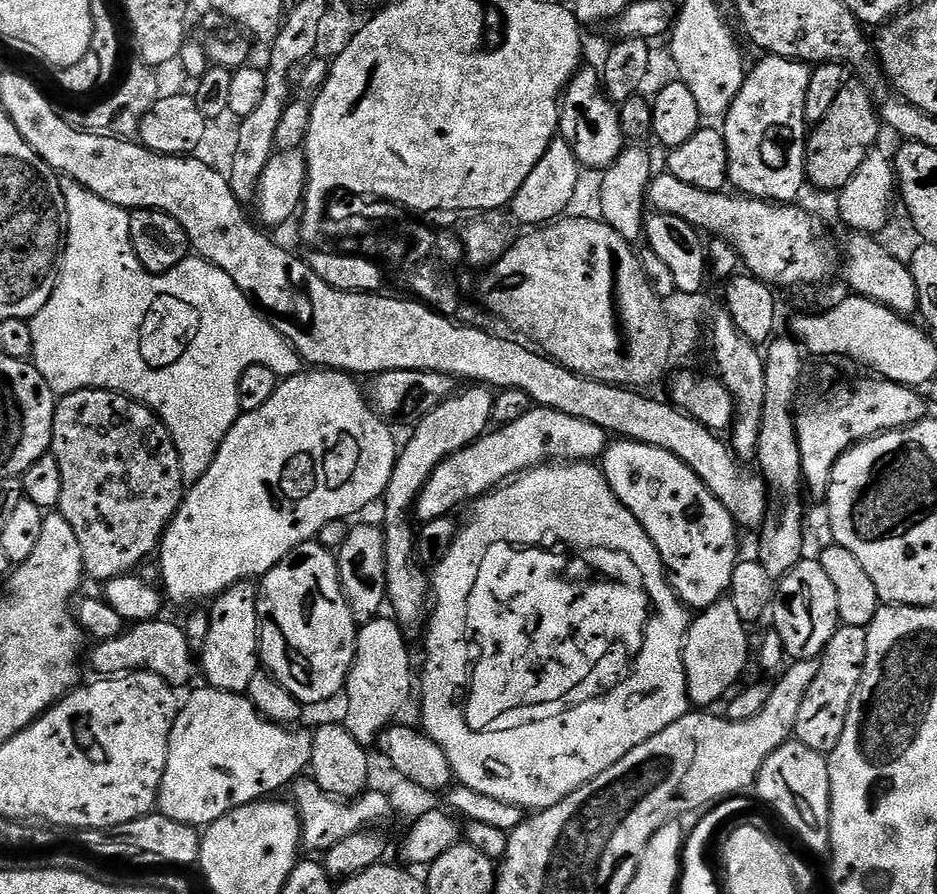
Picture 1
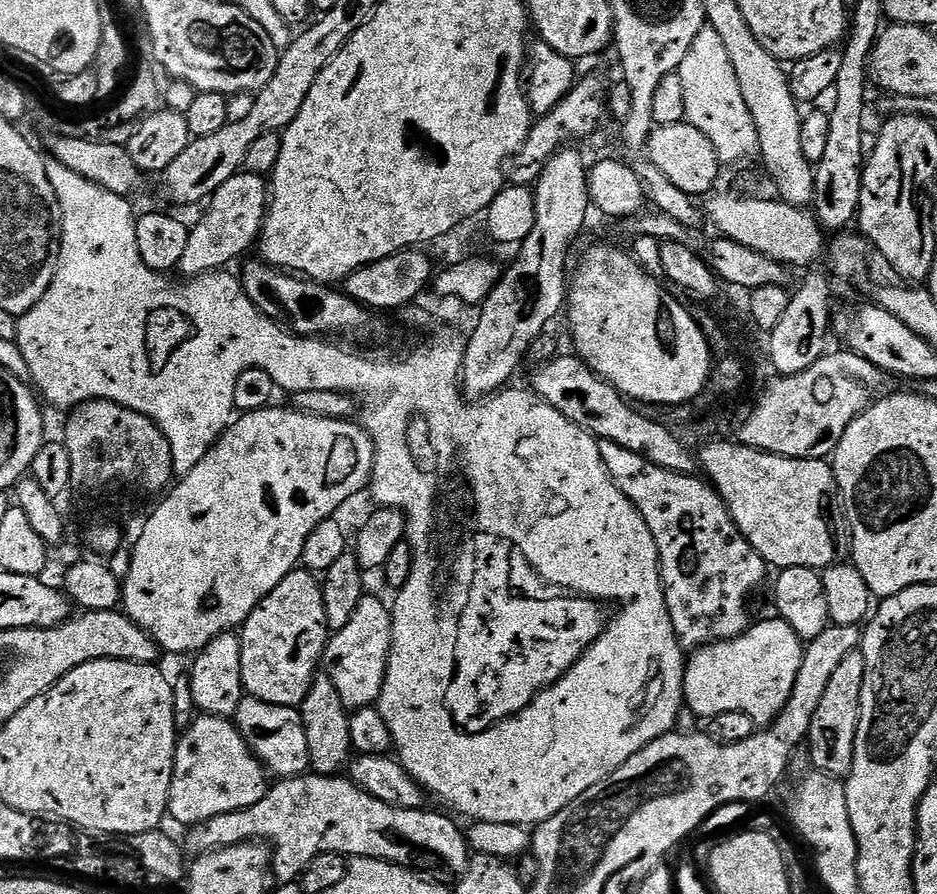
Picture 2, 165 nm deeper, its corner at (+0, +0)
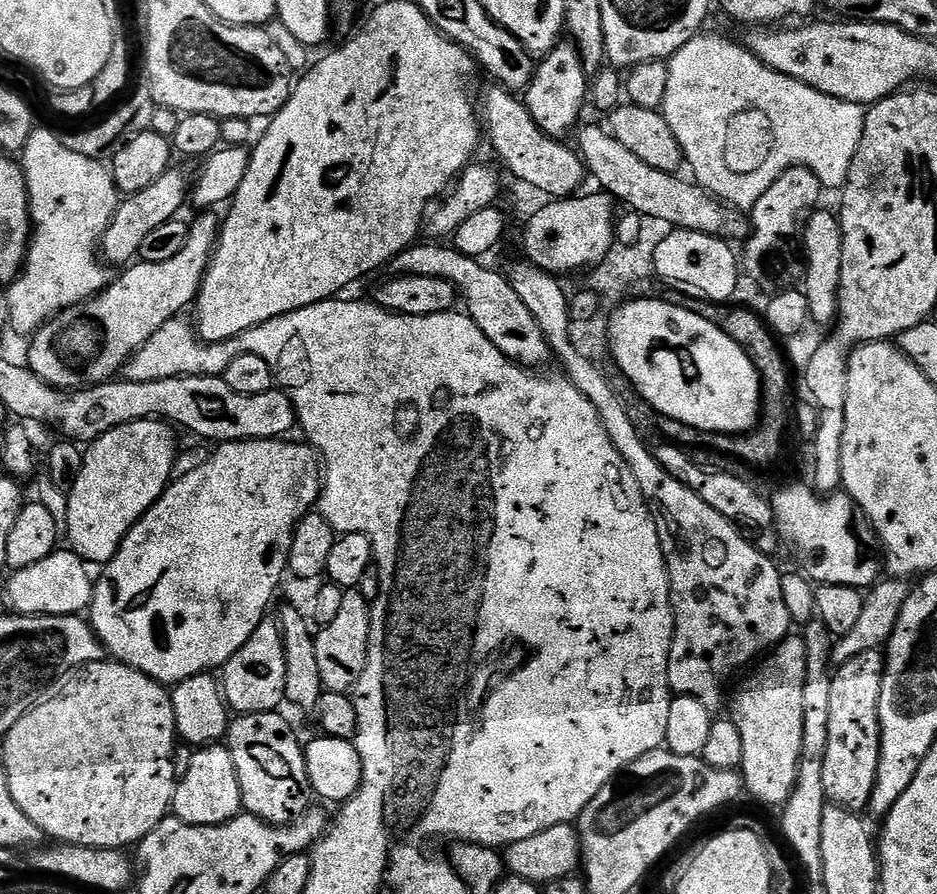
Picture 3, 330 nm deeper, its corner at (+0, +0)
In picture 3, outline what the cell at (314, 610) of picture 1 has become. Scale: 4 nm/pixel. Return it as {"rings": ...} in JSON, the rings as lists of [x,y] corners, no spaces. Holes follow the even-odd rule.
{"rings":[[[265,618],[258,630],[250,634],[246,646],[224,663],[222,669],[222,691],[228,707],[233,713],[275,712],[285,703],[286,654],[280,637],[280,626],[275,619]]]}

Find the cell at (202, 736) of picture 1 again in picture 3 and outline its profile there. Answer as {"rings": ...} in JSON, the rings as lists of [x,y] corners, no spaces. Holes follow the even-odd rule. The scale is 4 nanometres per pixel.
{"rings":[[[223,743],[195,749],[190,771],[176,785],[171,811],[182,822],[198,826],[224,824],[241,815],[242,794],[238,786],[238,770],[234,770],[234,758]]]}

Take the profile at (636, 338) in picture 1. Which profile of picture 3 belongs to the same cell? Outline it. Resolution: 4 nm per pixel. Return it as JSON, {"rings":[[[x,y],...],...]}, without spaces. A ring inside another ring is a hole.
{"rings":[[[664,300],[626,303],[608,320],[610,356],[654,411],[700,432],[739,436],[755,429],[762,415],[760,375],[717,321]]]}

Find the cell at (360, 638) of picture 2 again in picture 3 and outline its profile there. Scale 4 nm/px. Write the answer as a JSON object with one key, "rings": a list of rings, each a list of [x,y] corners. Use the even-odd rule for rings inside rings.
{"rings":[[[359,588],[345,590],[338,615],[315,633],[318,674],[322,674],[322,682],[327,691],[351,693],[355,689],[358,678],[362,678],[362,670],[366,670],[371,625],[370,601],[362,598]]]}

